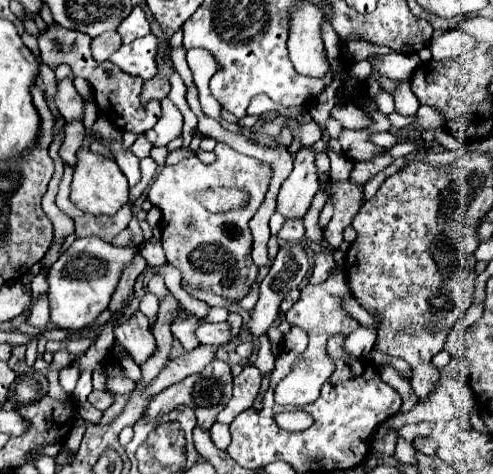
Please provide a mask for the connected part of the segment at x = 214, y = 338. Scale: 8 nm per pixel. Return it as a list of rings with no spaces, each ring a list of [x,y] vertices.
[[[227,322],[219,324],[201,324],[197,328],[197,338],[201,344],[211,346],[225,346],[231,340],[231,326]]]

